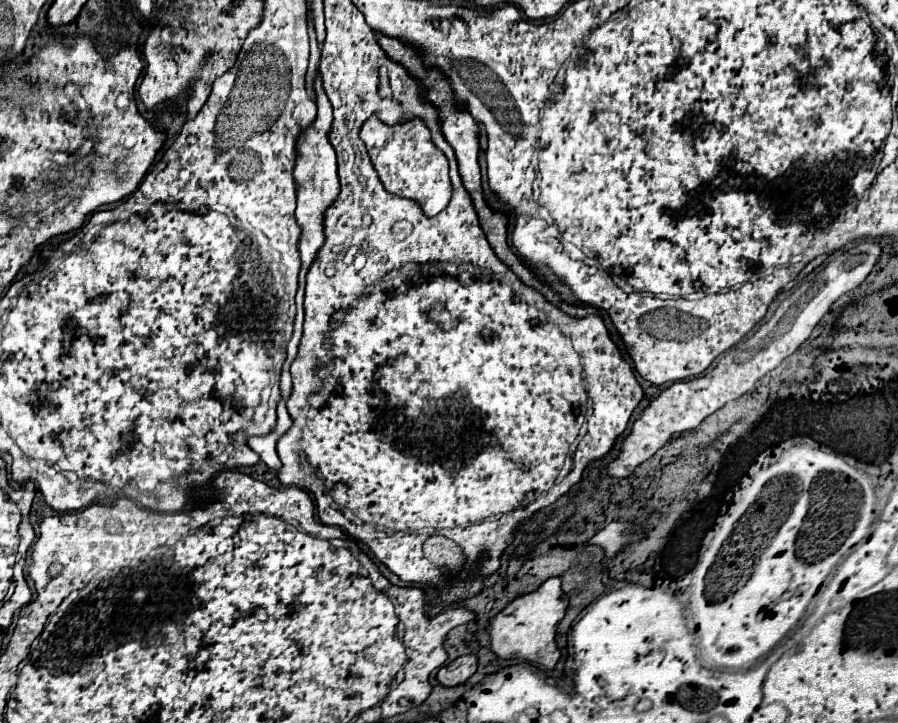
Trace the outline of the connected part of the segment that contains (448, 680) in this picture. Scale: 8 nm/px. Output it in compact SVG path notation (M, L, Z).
M461 655L455 661L443 665L437 673L437 679L445 687L455 687L463 681L467 681L477 669L477 657L475 655Z

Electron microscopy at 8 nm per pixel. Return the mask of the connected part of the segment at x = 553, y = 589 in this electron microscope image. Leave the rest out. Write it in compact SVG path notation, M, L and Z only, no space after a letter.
M547 579L535 593L517 597L491 621L491 647L501 659L527 659L549 669L555 667L561 653L555 645L555 625L563 619L567 597L561 593L561 579Z

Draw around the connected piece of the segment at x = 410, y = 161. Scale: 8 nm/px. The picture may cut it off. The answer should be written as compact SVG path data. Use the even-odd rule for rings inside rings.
M375 115L363 125L361 139L367 147L369 159L385 187L385 191L415 199L427 217L441 213L451 199L451 181L449 181L449 163L445 155L433 145L429 129L421 119L411 119L403 125L385 125Z

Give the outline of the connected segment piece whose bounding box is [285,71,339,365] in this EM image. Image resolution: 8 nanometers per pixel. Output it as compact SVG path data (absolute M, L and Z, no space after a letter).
M317 71L315 75L315 93L317 93L317 117L315 123L311 123L311 127L307 131L303 131L303 135L299 135L297 139L297 161L295 161L295 169L293 169L293 179L297 185L297 209L295 209L295 221L301 227L301 237L299 237L299 255L301 255L301 273L299 273L299 291L297 291L297 317L295 317L295 329L291 335L291 341L287 343L287 359L285 363L291 365L291 361L297 355L297 347L301 341L301 333L303 333L303 291L305 291L305 273L311 267L319 247L323 245L323 213L329 205L333 205L333 201L339 195L339 179L337 179L337 159L335 159L335 151L327 139L327 133L331 129L331 121L333 121L333 109L331 103L323 91L323 81L321 75Z

